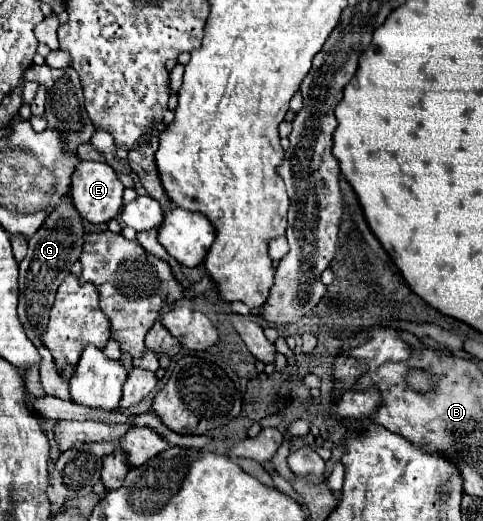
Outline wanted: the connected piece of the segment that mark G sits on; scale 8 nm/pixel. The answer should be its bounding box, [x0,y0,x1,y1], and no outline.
[18,195,84,347]

